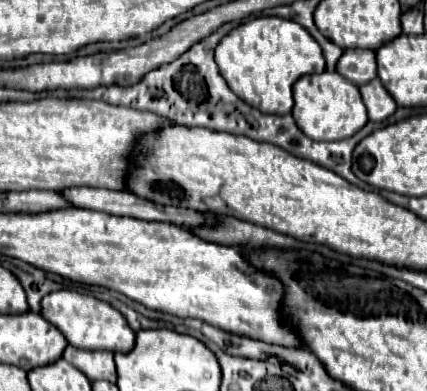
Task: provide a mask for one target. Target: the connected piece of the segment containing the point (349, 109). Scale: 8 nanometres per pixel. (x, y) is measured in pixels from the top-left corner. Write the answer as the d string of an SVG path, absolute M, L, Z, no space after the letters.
M318 73L306 75L294 85L294 107L292 115L296 125L314 141L338 141L352 137L368 121L366 105L362 103L360 91L348 79L342 79L340 73Z

